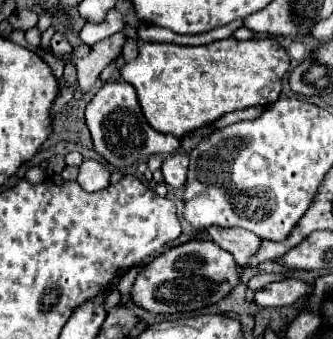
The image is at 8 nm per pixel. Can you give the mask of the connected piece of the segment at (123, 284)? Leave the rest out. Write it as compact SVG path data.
M130 268L130 270L126 270L126 272L120 276L120 280L118 280L118 284L116 284L116 290L118 290L120 296L122 296L122 300L118 302L120 306L122 306L122 304L128 304L128 300L130 300L130 288L132 288L132 282L134 282L138 270L140 270L140 268Z

